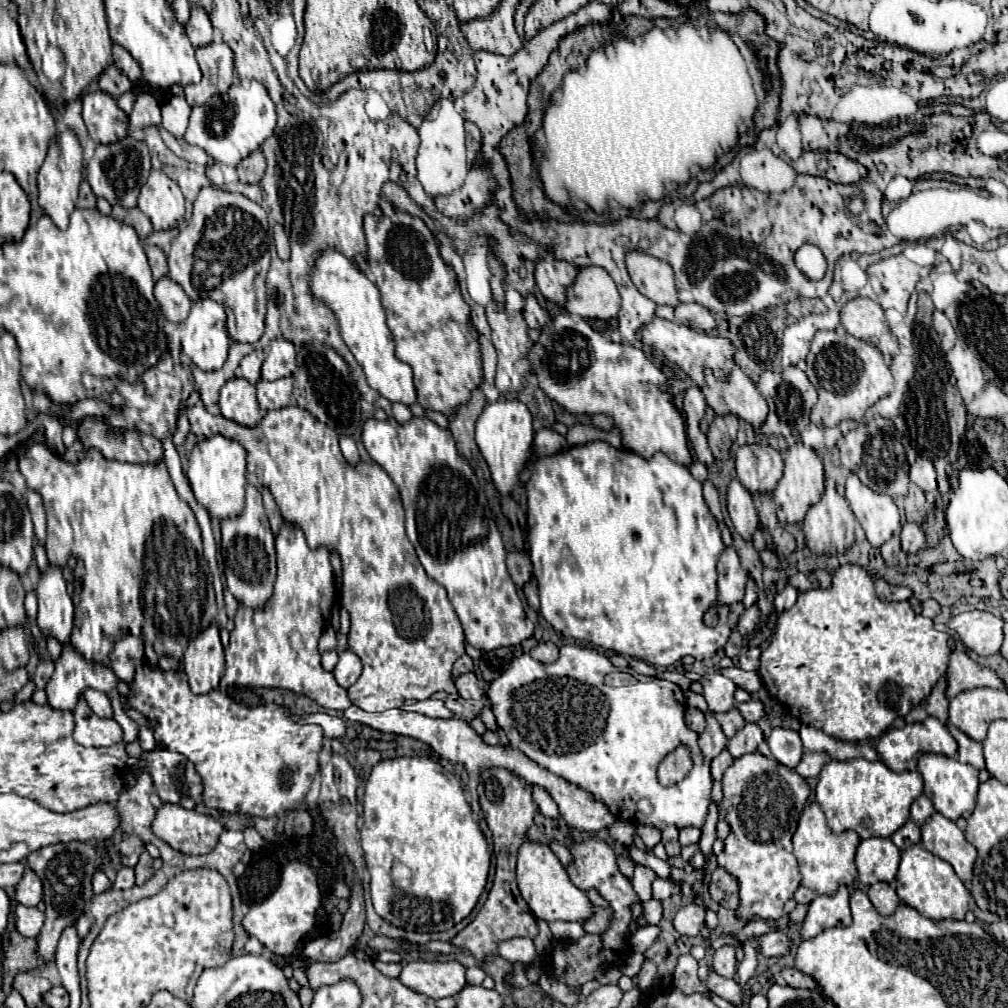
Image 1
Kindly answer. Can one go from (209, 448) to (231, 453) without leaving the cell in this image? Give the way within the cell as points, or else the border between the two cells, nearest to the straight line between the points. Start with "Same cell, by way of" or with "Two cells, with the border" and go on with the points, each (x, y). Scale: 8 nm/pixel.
Same cell, by way of (219, 461)

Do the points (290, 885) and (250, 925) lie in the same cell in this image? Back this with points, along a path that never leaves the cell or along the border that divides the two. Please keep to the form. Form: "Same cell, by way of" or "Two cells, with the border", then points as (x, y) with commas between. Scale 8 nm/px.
Same cell, by way of (264, 924)

